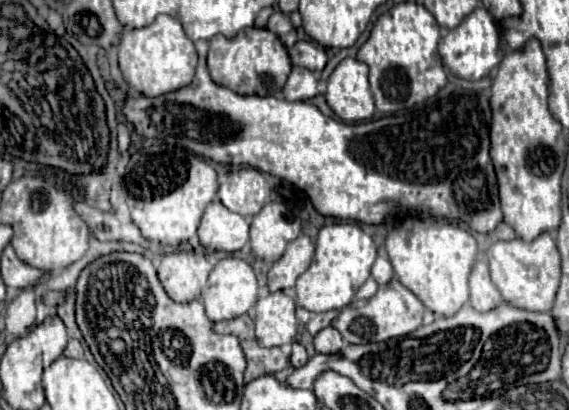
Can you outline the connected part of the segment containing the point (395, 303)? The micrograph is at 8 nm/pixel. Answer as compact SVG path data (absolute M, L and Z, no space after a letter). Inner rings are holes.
M392 278L390 282L382 284L372 298L368 298L368 300L354 300L346 308L342 308L338 318L334 318L332 324L340 330L340 334L344 336L344 340L348 344L382 342L386 338L406 336L406 334L414 332L422 324L424 304L406 286L402 286L396 278Z

